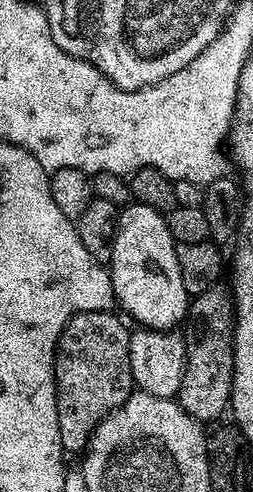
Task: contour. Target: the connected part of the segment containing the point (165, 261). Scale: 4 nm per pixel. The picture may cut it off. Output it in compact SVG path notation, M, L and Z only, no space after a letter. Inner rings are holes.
M137 202L125 205L118 217L118 233L108 267L117 307L122 307L135 325L168 332L187 319L192 297L185 292L175 242L163 213Z

